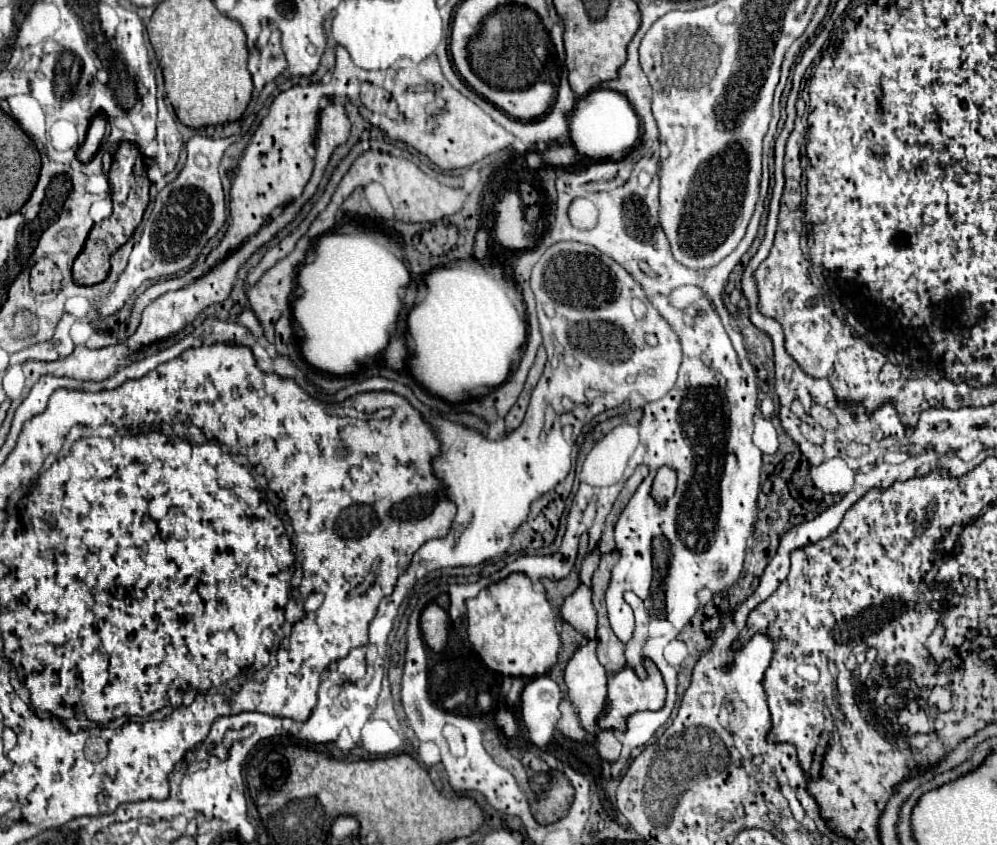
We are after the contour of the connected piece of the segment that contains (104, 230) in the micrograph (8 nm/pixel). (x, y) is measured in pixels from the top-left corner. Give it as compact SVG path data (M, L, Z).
M131 142L119 144L119 148L113 156L111 170L109 170L109 186L111 186L111 198L113 198L113 214L93 226L93 230L85 242L85 248L81 250L81 254L77 256L77 260L73 264L73 280L79 286L93 286L107 278L111 254L133 236L133 232L139 226L143 212L149 204L151 182L147 178L147 164L135 144L131 144Z

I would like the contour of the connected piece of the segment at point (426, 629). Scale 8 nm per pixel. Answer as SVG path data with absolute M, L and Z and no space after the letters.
M435 602L429 604L421 614L421 634L425 644L433 652L443 652L447 648L449 638L449 616Z

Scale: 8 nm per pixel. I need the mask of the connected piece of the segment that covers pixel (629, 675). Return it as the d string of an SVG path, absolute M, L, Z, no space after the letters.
M645 658L645 670L647 670L647 678L639 680L635 676L635 672L631 668L623 668L617 674L609 676L609 692L607 692L607 706L605 706L605 714L599 722L601 728L607 730L625 730L625 722L633 712L639 710L659 710L665 704L665 684L663 684L663 676L659 672L659 668Z

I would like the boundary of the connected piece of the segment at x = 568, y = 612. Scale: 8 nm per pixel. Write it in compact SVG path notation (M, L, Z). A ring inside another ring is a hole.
M579 584L577 590L565 598L565 602L559 610L559 618L569 622L585 638L595 640L597 614L591 604L591 588L585 584Z

